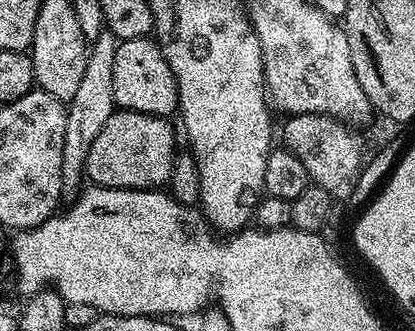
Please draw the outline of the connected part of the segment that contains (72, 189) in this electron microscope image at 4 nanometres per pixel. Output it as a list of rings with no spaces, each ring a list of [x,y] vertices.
[[[107,32],[100,34],[96,42],[91,43],[86,60],[86,72],[82,72],[82,80],[74,96],[66,103],[66,136],[62,136],[62,176],[60,189],[63,197],[75,199],[81,189],[80,178],[85,177],[86,160],[90,156],[90,144],[98,137],[98,132],[106,128],[110,116],[117,109],[114,100],[114,52],[119,48],[121,39]]]

